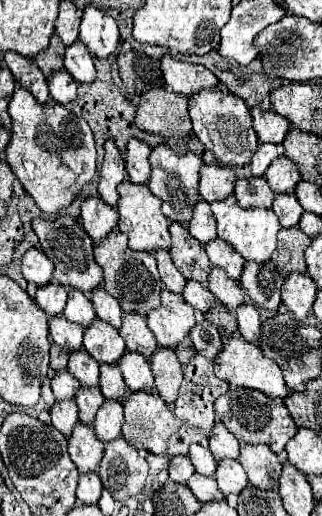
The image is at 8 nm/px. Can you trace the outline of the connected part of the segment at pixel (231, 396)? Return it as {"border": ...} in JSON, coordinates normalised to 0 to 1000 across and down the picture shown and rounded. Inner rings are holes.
{"border":[[[720,750],[708,762],[696,762],[689,769],[677,769],[665,777],[665,797],[671,797],[671,808],[702,824],[702,831],[714,839],[733,843],[733,851],[745,859],[776,859],[776,862],[820,859],[851,878],[876,878],[888,859],[925,835],[894,793],[888,793],[888,785],[876,781],[876,773],[839,773],[820,762],[789,758],[789,754]]]}

